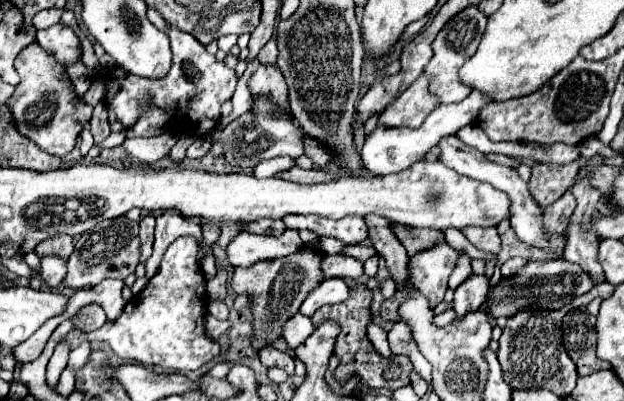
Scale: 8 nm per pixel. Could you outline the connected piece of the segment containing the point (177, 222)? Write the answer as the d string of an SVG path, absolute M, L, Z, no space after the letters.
M163 210L161 216L157 218L157 226L155 226L155 244L153 244L153 254L147 260L147 278L153 278L159 262L163 258L163 252L167 250L167 246L179 238L179 236L195 236L201 242L201 226L199 224L187 224L185 218L177 212L177 210Z

